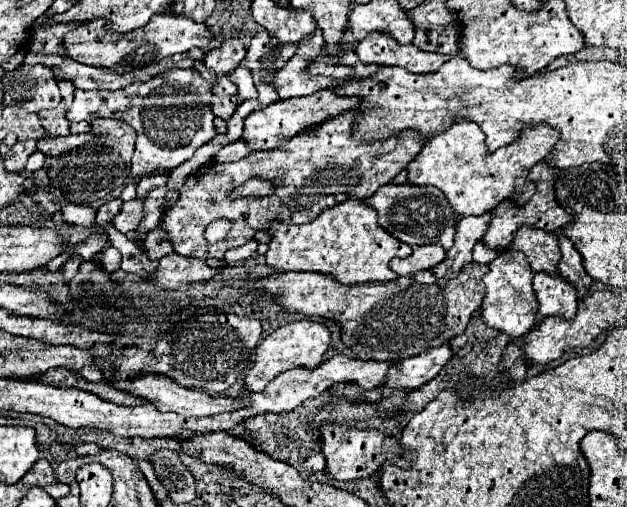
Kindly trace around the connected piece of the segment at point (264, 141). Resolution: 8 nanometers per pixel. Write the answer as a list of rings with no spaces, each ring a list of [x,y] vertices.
[[[317,90],[315,94],[309,96],[297,96],[297,98],[287,98],[287,100],[277,100],[261,110],[251,112],[245,118],[245,130],[243,130],[243,140],[249,142],[251,150],[271,150],[271,148],[279,148],[283,142],[287,142],[289,138],[293,138],[295,134],[327,120],[333,118],[335,114],[341,114],[345,110],[357,108],[361,104],[359,96],[337,96],[335,90]]]

